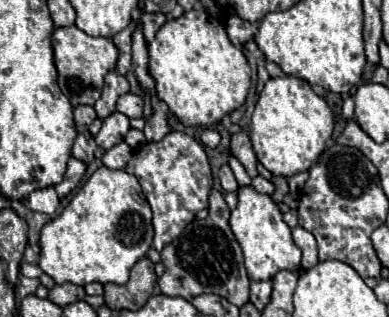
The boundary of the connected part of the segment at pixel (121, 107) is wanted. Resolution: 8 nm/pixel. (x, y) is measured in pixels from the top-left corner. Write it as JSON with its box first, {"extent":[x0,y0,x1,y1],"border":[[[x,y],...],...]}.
{"extent":[116,92,144,118],"border":[[[132,92],[124,94],[124,96],[118,100],[118,104],[116,104],[116,110],[122,112],[122,114],[126,114],[128,118],[140,118],[140,116],[142,116],[142,108],[144,108],[142,96],[132,94]]]}

